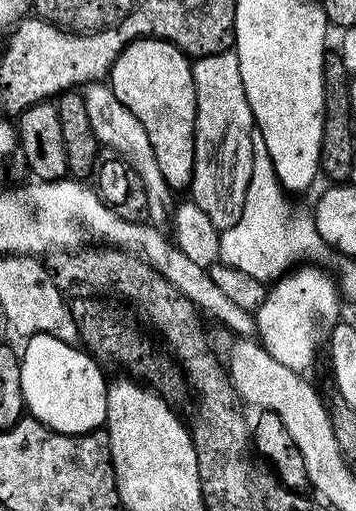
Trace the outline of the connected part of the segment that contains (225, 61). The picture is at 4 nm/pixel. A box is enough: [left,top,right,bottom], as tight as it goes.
[189,49,256,232]

